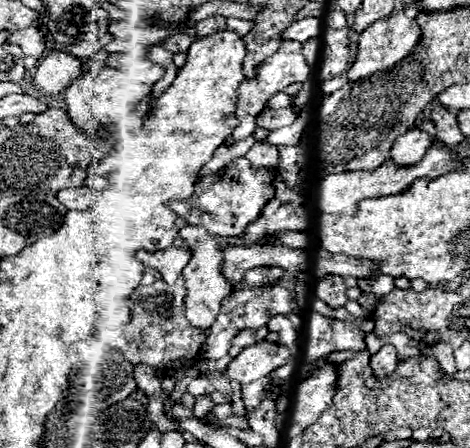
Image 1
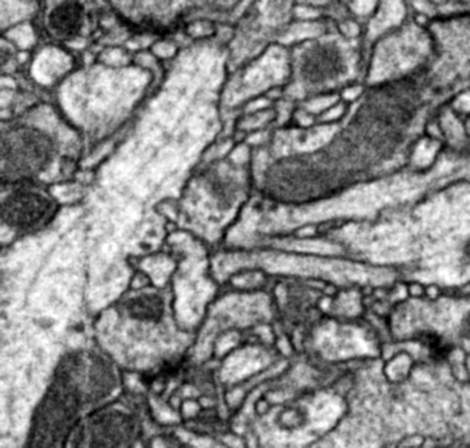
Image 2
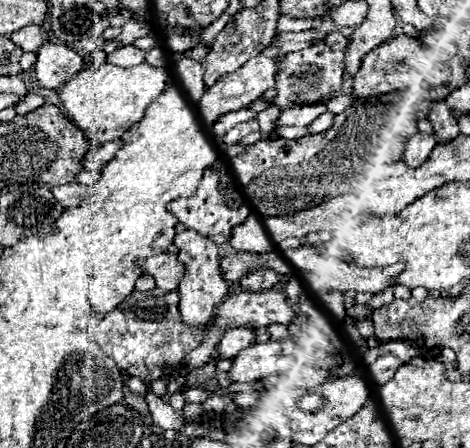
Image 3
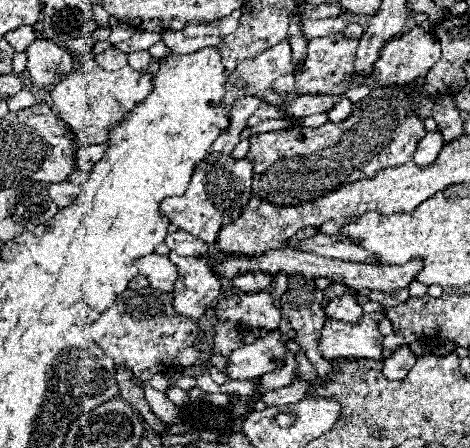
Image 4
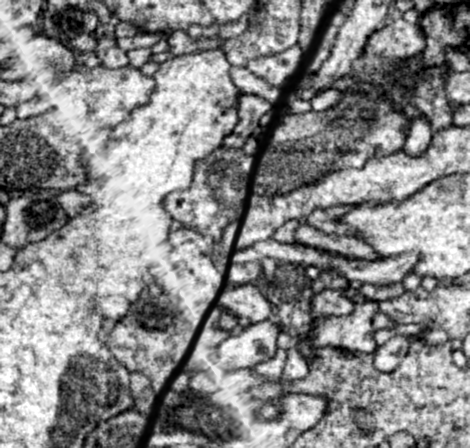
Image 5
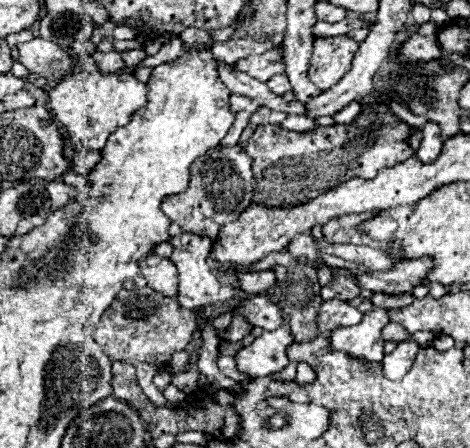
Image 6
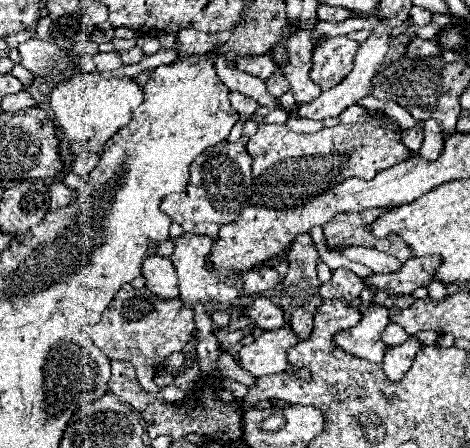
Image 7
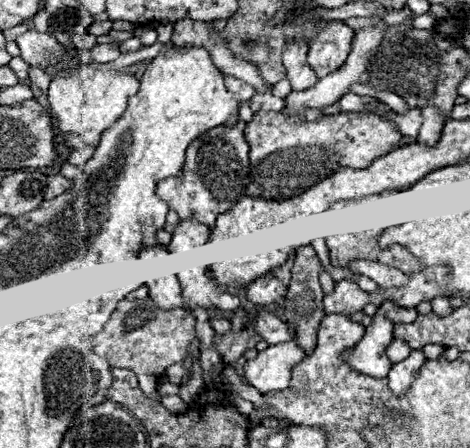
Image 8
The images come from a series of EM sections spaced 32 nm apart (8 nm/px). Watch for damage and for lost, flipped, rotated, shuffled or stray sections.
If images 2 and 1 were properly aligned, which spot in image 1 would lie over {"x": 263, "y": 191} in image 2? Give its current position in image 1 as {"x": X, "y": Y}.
{"x": 292, "y": 189}

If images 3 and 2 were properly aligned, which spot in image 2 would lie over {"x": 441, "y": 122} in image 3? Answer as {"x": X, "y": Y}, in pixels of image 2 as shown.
{"x": 447, "y": 124}

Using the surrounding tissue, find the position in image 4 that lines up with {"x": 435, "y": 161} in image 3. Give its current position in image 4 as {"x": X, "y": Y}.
{"x": 442, "y": 162}

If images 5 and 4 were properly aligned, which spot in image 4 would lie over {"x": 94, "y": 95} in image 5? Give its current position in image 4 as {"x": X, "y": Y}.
{"x": 91, "y": 98}

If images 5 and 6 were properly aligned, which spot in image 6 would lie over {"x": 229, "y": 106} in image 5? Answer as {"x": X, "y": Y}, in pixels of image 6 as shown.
{"x": 221, "y": 107}

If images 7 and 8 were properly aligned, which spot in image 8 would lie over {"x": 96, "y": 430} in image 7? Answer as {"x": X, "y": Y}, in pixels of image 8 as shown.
{"x": 97, "y": 435}

